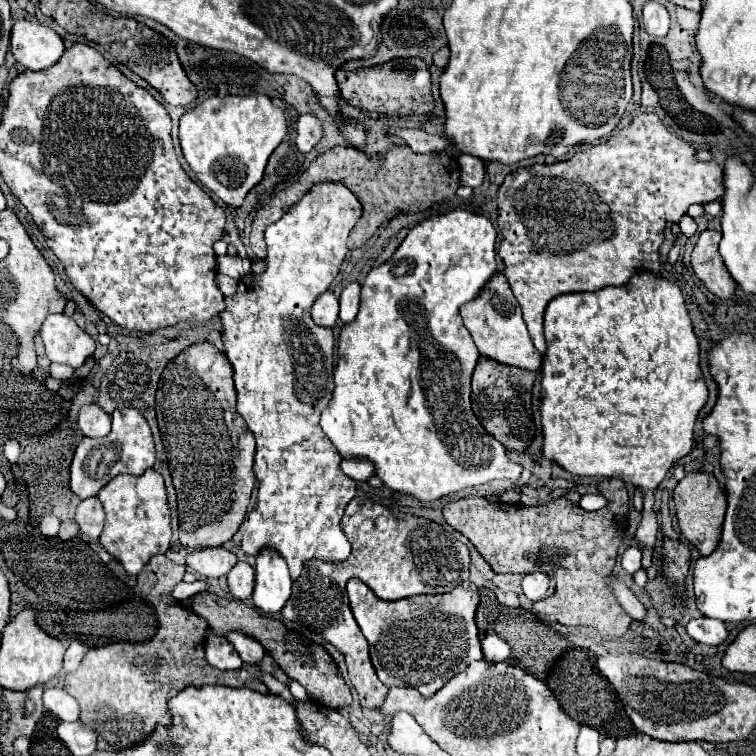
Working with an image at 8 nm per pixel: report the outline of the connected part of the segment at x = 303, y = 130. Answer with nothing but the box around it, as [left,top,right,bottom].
[296,114,324,152]

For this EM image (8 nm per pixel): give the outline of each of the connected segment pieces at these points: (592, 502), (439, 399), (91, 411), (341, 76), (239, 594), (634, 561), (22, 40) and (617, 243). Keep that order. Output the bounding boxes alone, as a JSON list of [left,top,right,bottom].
[[578,494,606,510],[320,208,522,502],[78,404,110,438],[336,58,434,116],[228,562,254,600],[622,548,642,574],[10,18,64,70],[498,114,722,356]]

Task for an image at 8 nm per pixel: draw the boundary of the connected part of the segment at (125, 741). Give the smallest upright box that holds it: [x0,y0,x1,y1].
[64,556,268,750]

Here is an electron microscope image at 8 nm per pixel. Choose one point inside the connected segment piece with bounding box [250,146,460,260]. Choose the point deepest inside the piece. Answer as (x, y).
(400, 181)

